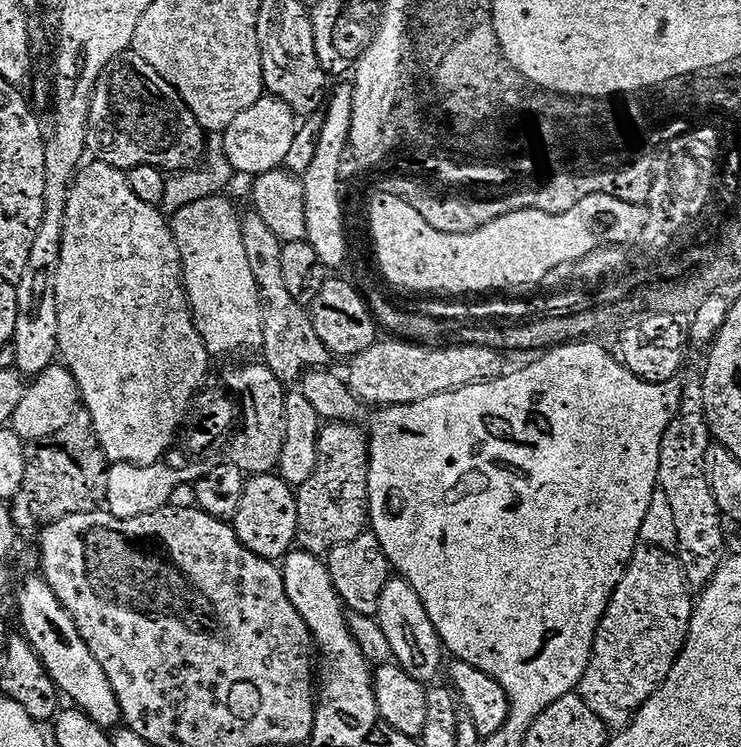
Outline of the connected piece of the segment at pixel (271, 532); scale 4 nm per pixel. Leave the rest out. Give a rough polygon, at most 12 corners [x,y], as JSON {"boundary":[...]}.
{"boundary":[[276,474],[249,475],[239,540],[276,562],[293,551],[298,506]]}

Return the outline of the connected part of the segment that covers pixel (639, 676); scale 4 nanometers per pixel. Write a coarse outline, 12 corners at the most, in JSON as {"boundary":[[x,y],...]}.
{"boundary":[[633,550],[578,685],[627,725],[684,646],[679,559]]}

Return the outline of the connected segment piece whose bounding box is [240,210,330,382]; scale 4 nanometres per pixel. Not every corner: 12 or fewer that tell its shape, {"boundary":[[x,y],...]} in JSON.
{"boundary":[[255,210],[242,246],[260,295],[263,363],[282,382],[325,367],[309,309],[286,290],[282,241]]}

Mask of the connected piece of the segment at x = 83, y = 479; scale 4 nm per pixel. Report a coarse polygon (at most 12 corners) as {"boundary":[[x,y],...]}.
{"boundary":[[91,423],[24,441],[21,531],[97,511],[110,461]]}

